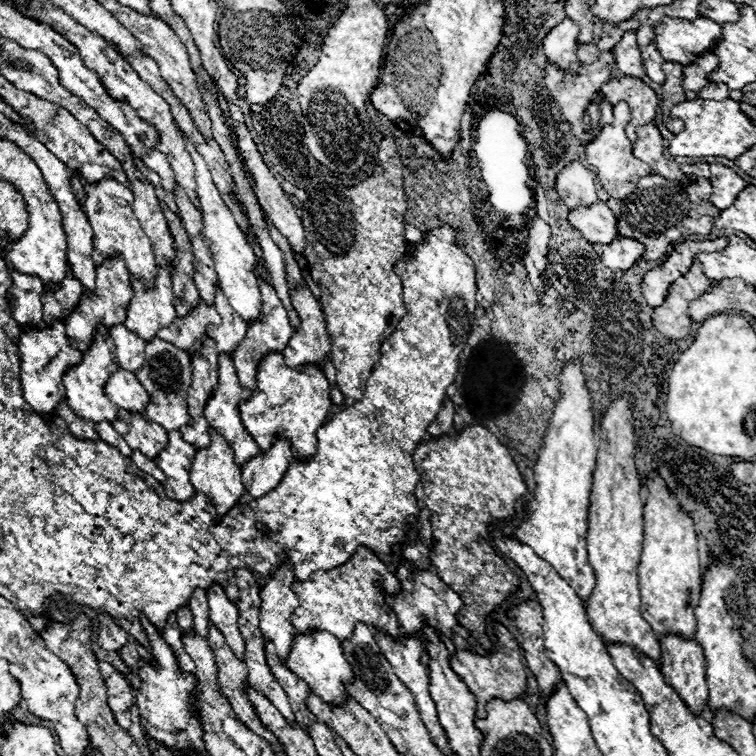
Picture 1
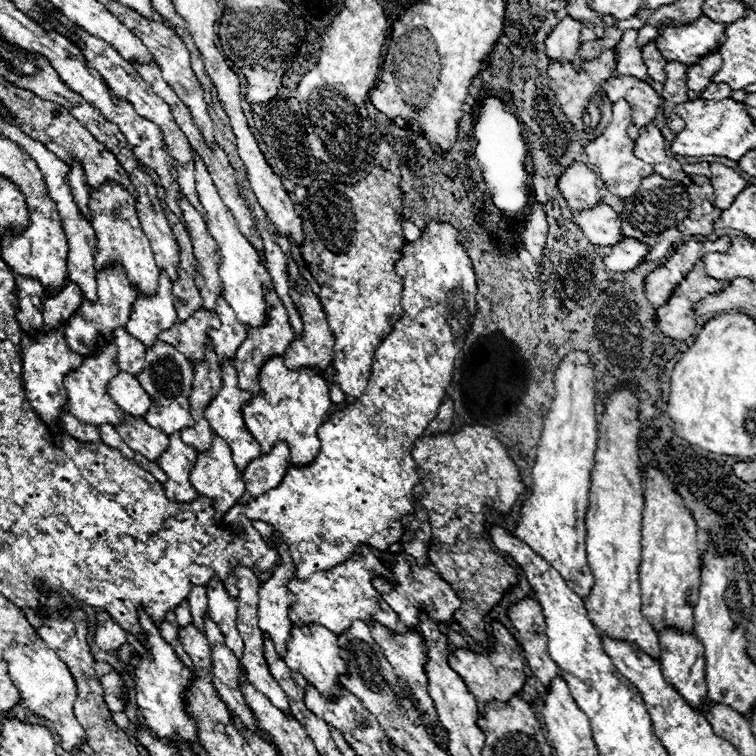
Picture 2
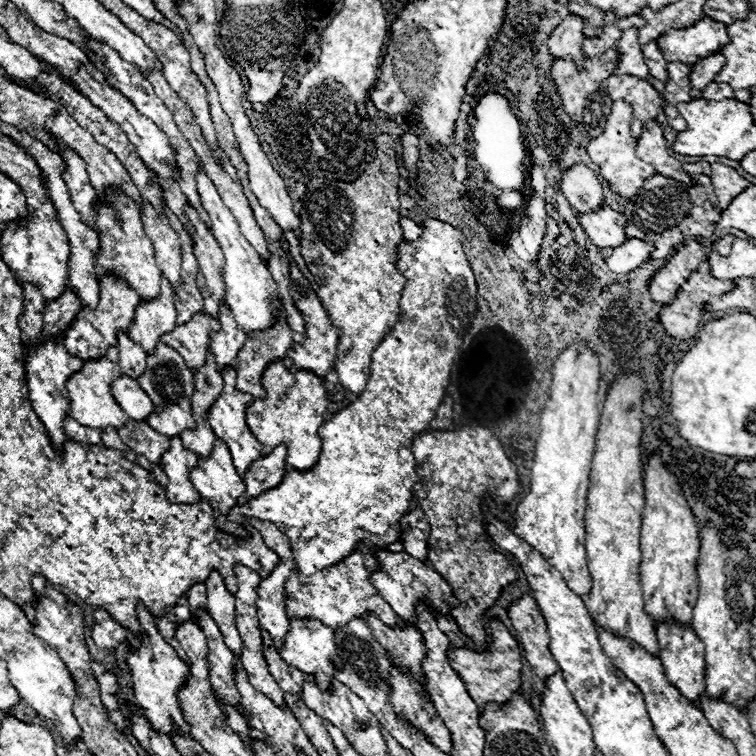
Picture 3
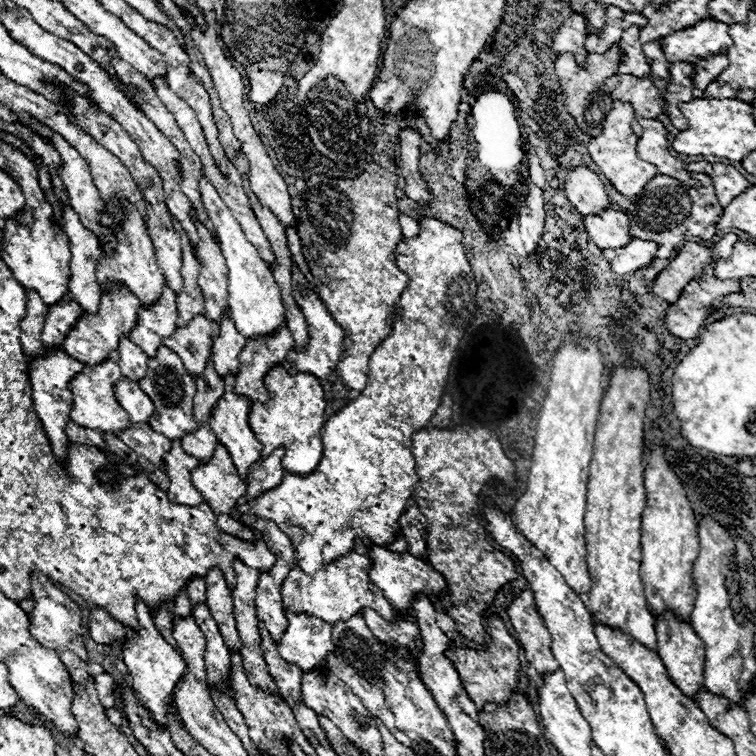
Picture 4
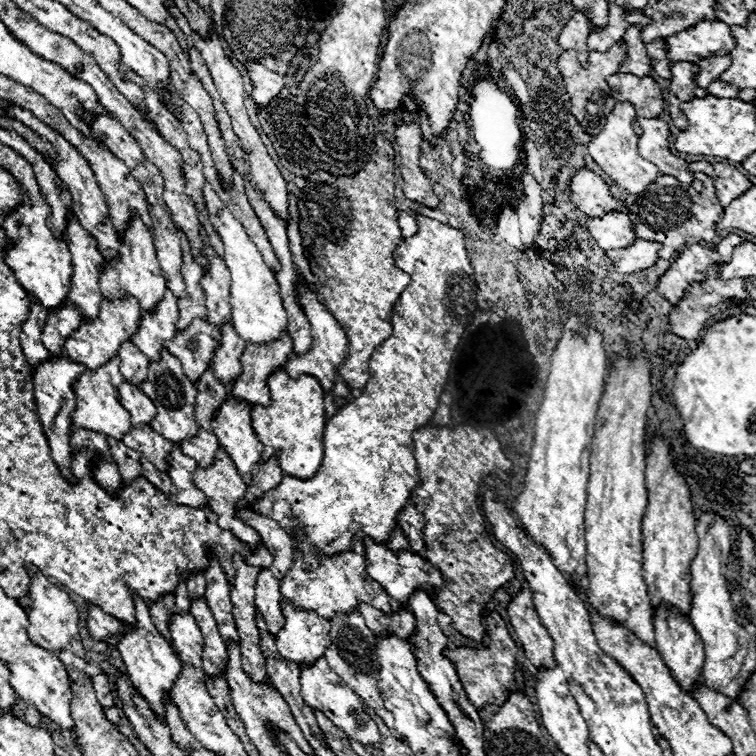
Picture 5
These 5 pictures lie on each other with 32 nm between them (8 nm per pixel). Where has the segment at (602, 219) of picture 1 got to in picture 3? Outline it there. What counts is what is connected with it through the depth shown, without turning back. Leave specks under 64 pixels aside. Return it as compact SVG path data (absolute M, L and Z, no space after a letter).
M600 206L588 214L576 214L586 236L598 248L616 248L626 240L624 214L612 210L610 206Z

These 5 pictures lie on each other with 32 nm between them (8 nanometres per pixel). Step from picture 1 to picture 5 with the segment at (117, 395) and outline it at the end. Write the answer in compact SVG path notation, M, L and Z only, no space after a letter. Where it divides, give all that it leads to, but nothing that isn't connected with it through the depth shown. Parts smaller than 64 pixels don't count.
M126 380L118 386L118 398L120 398L122 406L128 410L130 422L134 426L148 424L156 416L156 406L152 404L152 400L138 386L134 386Z

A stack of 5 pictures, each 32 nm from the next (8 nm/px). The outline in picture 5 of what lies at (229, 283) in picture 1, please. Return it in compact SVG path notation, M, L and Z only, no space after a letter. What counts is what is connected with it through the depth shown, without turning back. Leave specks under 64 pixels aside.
M204 182L202 196L206 202L206 210L210 214L210 222L214 224L214 230L218 232L218 236L224 244L224 262L230 270L232 324L234 324L236 332L246 342L264 344L264 342L276 340L280 336L280 332L284 332L288 328L288 318L286 318L286 310L282 306L280 288L274 278L274 272L262 260L256 246L244 234L244 228L240 226L240 222L232 216L232 212L226 208L226 204L218 198L218 194L212 190L212 186L208 182Z

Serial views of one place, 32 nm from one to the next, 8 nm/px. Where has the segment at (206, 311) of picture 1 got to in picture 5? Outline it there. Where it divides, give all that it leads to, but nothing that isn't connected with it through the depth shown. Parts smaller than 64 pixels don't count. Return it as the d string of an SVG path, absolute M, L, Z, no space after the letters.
M196 318L188 328L178 330L172 340L164 342L164 348L172 350L172 354L180 358L188 378L196 382L214 358L218 336L220 336L220 330L216 326L212 326L204 318Z

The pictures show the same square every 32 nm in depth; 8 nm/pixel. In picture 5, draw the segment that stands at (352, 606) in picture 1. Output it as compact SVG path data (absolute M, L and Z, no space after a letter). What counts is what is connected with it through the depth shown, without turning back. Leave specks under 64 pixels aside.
M354 538L352 548L348 552L344 552L340 556L332 556L332 558L322 558L320 568L312 574L302 568L302 558L296 556L290 574L286 574L286 578L280 584L282 584L280 586L282 596L288 598L288 602L292 602L296 608L312 610L326 620L332 620L336 614L354 612L360 602L370 604L384 614L392 612L390 598L384 594L384 590L372 578L368 578L364 542L360 538Z

